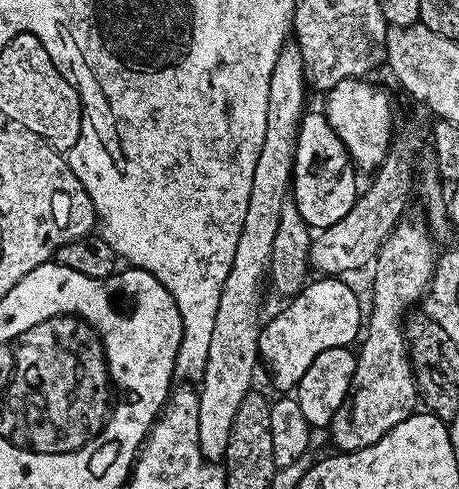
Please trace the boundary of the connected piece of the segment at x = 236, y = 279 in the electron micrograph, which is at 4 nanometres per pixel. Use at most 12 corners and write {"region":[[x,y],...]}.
{"region":[[298,41],[269,78],[265,140],[198,387],[218,463],[260,365],[259,305],[309,83]]}

